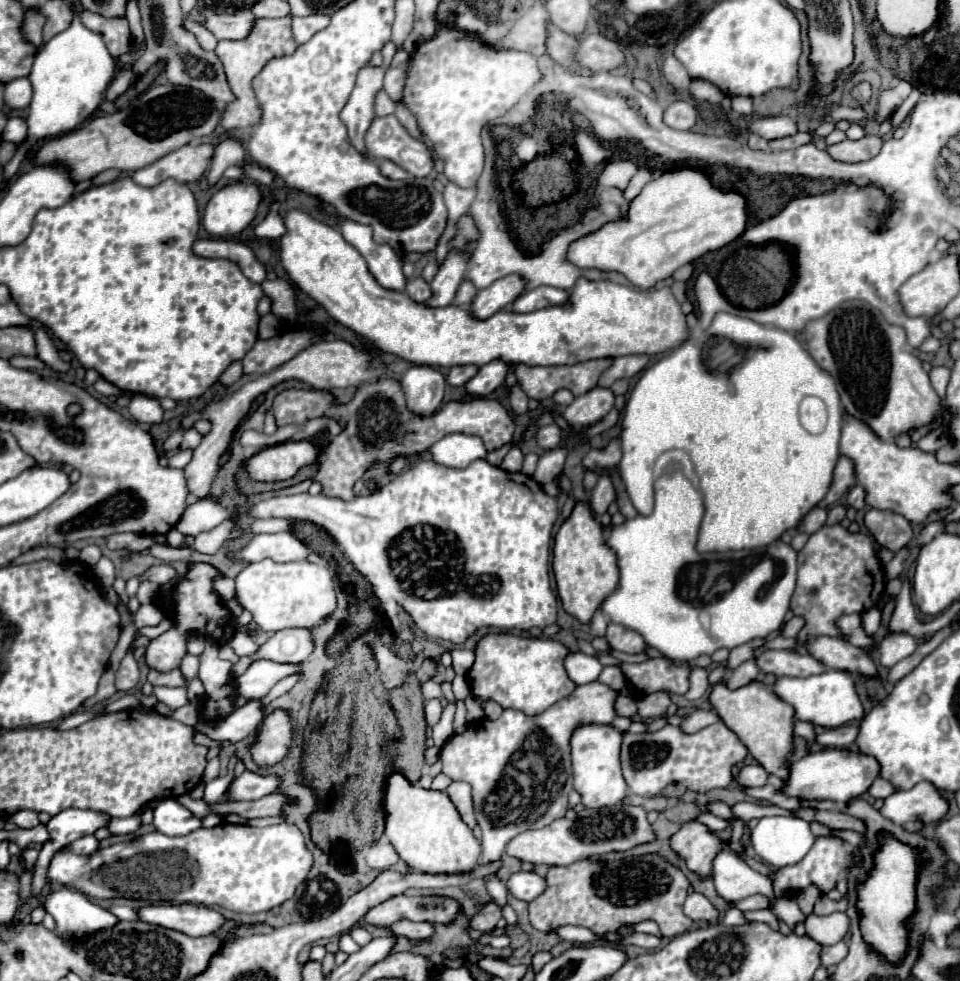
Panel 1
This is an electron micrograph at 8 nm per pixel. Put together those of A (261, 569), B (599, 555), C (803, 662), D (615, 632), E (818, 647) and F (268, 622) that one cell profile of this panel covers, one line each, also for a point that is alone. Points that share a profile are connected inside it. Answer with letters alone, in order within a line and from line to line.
A F
B
C
D
E

